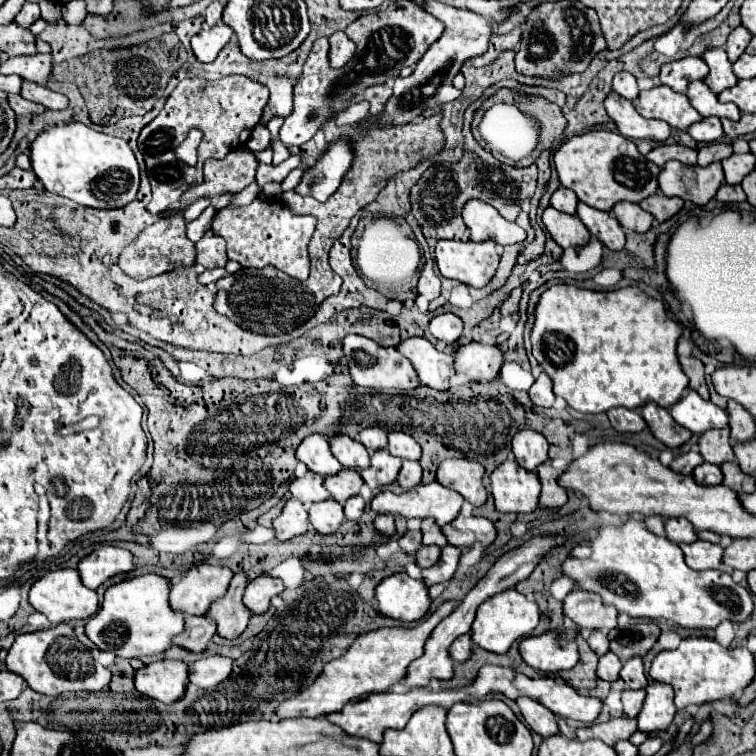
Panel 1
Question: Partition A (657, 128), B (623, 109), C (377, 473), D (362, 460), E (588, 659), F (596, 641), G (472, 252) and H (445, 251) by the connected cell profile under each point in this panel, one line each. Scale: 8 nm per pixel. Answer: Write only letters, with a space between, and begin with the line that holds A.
A B
C
D
E
F
G H

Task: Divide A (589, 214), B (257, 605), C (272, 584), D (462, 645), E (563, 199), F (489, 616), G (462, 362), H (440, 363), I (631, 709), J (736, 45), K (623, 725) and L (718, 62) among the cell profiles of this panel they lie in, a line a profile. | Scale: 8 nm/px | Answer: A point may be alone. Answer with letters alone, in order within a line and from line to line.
A
B C
D
E
F
G
H
I
J
K
L

